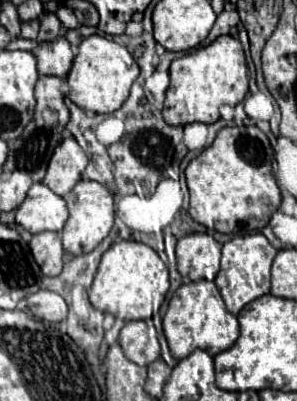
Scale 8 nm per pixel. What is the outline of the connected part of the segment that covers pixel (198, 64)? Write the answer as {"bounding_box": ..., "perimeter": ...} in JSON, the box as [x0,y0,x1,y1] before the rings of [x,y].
{"bounding_box":[163,35,247,125],"perimeter":[[[231,35],[217,37],[211,45],[201,47],[185,57],[173,59],[171,67],[171,85],[165,97],[163,117],[169,125],[187,125],[187,123],[215,123],[219,119],[221,105],[237,105],[247,95],[247,63],[241,43]]]}

